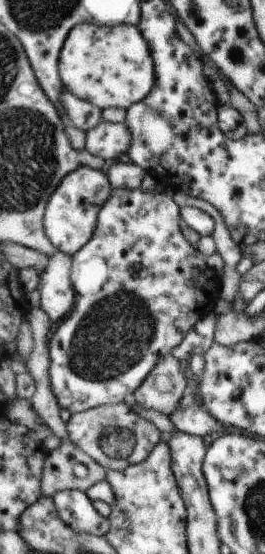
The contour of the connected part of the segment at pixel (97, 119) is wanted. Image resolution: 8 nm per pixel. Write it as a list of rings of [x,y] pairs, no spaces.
[[[64,88],[61,100],[65,114],[74,126],[86,133],[104,121],[103,110],[98,105],[76,96],[70,89]]]

